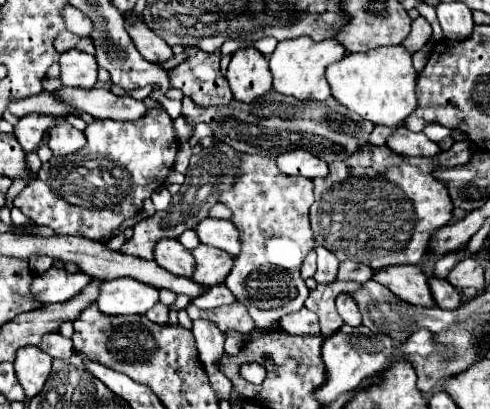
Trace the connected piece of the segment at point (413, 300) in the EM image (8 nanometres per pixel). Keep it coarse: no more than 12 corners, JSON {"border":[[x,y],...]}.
{"border":[[415,265],[383,267],[373,281],[411,305],[435,307]]}

